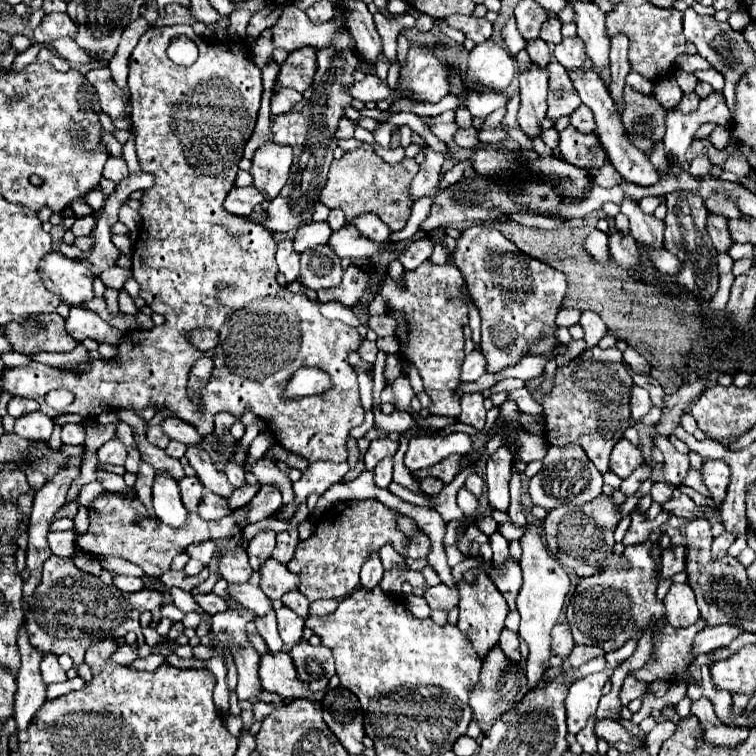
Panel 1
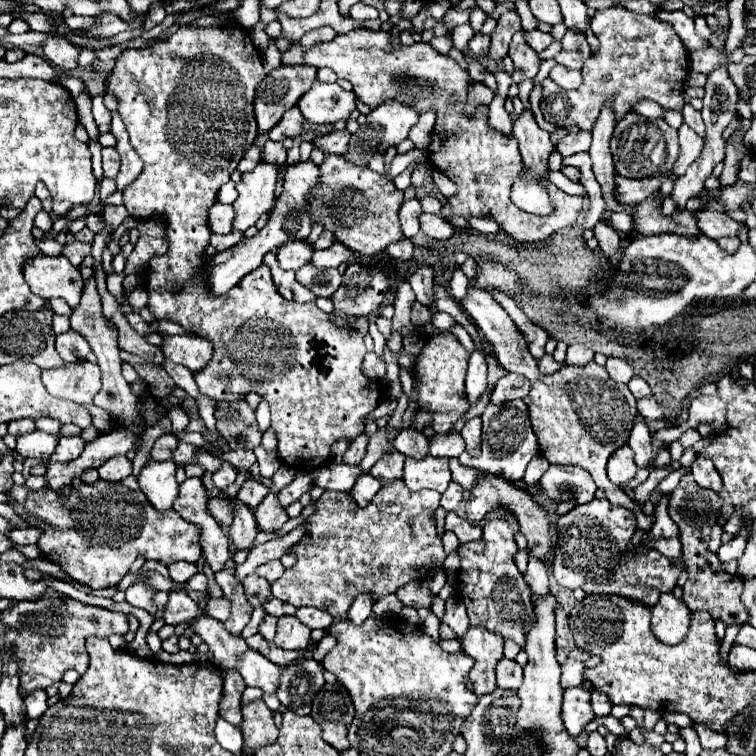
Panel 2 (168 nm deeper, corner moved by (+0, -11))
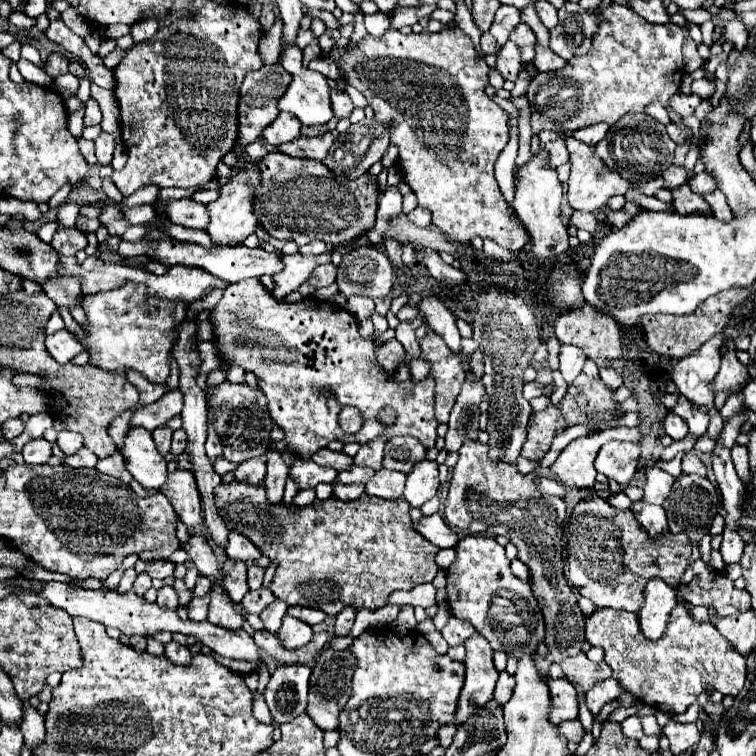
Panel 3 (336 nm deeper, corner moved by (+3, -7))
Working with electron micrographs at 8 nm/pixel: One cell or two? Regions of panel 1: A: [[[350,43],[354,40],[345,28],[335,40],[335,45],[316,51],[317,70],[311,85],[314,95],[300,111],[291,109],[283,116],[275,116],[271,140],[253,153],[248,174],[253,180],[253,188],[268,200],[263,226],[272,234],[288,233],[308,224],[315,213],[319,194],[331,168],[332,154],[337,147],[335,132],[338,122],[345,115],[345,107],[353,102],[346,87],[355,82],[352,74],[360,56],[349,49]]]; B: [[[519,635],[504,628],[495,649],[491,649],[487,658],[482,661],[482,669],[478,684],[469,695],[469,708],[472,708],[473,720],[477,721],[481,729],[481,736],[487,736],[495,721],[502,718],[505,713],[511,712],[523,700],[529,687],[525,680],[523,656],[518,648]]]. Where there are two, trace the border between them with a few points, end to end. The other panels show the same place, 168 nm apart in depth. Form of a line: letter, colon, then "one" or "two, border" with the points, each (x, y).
A: two, border (270, 140), (287, 145), (291, 149), (292, 157), (287, 178), (276, 196), (268, 201)
B: two, border (498, 645), (500, 650), (510, 660), (521, 663)

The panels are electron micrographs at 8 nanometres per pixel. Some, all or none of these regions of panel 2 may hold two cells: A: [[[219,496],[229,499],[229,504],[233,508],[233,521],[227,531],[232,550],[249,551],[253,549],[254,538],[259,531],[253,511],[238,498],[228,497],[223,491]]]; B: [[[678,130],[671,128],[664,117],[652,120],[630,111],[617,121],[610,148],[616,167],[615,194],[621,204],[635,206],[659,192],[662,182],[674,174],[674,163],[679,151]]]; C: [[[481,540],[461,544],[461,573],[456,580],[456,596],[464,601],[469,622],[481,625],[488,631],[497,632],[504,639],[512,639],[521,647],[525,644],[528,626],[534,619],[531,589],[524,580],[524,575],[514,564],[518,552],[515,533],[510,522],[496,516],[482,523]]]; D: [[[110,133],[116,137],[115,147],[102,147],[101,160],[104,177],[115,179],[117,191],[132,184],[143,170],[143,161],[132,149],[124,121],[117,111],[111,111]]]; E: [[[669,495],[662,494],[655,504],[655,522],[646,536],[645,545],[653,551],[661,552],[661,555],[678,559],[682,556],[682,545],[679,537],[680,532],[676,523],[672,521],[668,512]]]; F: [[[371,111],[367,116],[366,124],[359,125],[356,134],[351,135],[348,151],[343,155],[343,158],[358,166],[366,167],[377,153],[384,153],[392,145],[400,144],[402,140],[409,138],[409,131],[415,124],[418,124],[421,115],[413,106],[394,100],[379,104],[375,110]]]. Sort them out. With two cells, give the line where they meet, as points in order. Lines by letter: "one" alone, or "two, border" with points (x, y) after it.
A: one
B: two, border (673, 170), (660, 175), (642, 178), (628, 178), (616, 173)
C: one
D: two, border (115, 147), (120, 158), (119, 169), (115, 178)
E: two, border (678, 538), (660, 537), (646, 540)
F: one

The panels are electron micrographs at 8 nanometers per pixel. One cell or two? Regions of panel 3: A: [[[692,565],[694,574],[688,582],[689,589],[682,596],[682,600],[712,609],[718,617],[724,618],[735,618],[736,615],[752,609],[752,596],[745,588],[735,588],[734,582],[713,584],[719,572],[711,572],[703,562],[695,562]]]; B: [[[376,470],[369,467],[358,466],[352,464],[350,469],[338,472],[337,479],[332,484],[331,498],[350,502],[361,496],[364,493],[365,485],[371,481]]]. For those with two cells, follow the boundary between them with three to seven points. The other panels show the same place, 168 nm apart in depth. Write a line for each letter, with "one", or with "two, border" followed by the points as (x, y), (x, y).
A: one
B: two, border (337, 479), (345, 484), (358, 482), (364, 485)

